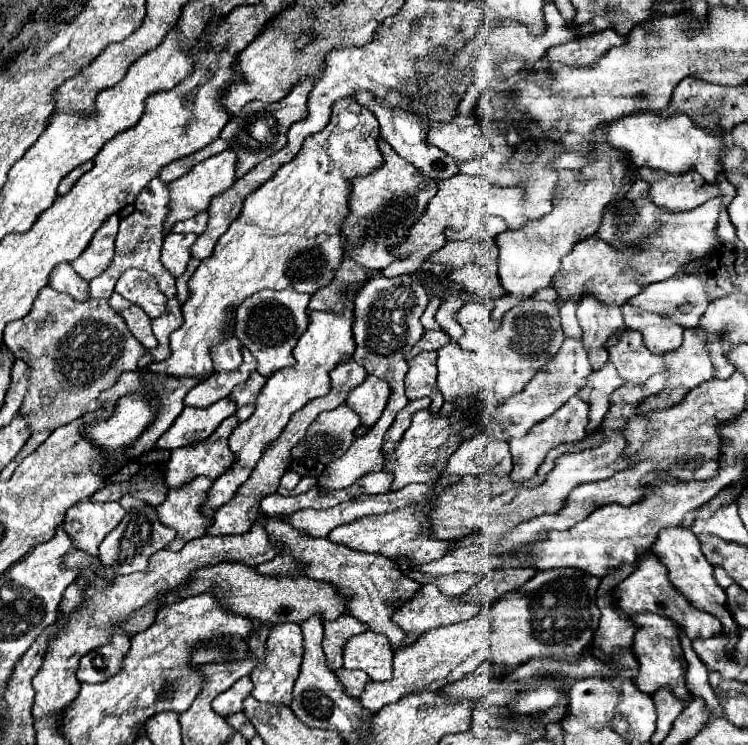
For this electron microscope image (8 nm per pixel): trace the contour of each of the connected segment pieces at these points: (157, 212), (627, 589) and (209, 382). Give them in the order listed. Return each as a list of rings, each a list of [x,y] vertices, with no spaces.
[[[154,178],[136,198],[134,202],[134,212],[126,218],[120,220],[120,230],[118,230],[118,238],[116,238],[116,256],[112,266],[100,274],[98,278],[90,280],[90,298],[104,298],[108,300],[112,296],[116,282],[120,278],[122,272],[126,272],[128,268],[140,268],[146,270],[150,276],[156,278],[158,288],[164,292],[166,298],[174,298],[176,296],[176,284],[174,278],[170,276],[170,272],[162,266],[160,262],[160,250],[162,250],[162,224],[164,218],[168,214],[168,186],[162,184],[158,178]]]
[[[642,554],[638,560],[638,568],[636,574],[630,574],[616,590],[618,594],[618,606],[628,612],[628,614],[636,614],[636,612],[654,612],[660,614],[664,618],[670,618],[674,622],[678,622],[678,626],[684,628],[684,632],[688,634],[690,640],[694,638],[712,638],[716,634],[720,634],[722,626],[720,620],[714,618],[708,612],[702,612],[698,608],[694,608],[684,594],[680,594],[672,582],[668,580],[668,570],[664,570],[664,566],[660,566],[658,558],[654,554]]]
[[[244,350],[244,362],[238,370],[232,370],[230,374],[212,374],[204,382],[200,382],[196,388],[192,388],[186,398],[184,406],[194,406],[194,408],[208,408],[210,404],[218,402],[220,398],[226,398],[234,386],[246,382],[250,374],[256,370],[256,358]]]

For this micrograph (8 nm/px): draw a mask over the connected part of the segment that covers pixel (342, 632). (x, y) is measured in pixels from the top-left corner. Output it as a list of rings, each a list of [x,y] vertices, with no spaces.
[[[342,614],[334,622],[324,620],[322,648],[324,648],[324,654],[326,654],[326,664],[328,664],[328,668],[332,672],[342,668],[342,648],[344,648],[344,642],[350,636],[356,636],[356,634],[362,634],[362,632],[366,632],[366,626],[360,624],[350,614]]]

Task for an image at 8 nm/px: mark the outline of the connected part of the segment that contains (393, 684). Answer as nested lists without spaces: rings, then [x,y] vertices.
[[[480,610],[476,618],[452,626],[440,626],[424,634],[416,644],[394,650],[394,672],[392,678],[386,682],[368,682],[364,694],[360,694],[360,704],[376,714],[382,706],[398,702],[402,696],[412,692],[436,692],[444,684],[454,682],[450,678],[462,678],[464,674],[472,672],[482,660],[490,656],[490,614],[488,610]]]

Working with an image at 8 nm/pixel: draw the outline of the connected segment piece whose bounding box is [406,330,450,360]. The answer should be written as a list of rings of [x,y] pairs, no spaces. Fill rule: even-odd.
[[[426,330],[424,338],[406,354],[406,360],[412,360],[414,354],[420,354],[424,350],[440,350],[448,342],[450,342],[450,336],[444,330]]]

